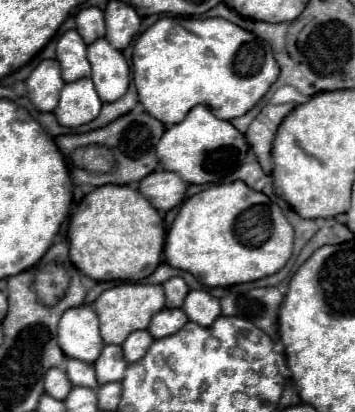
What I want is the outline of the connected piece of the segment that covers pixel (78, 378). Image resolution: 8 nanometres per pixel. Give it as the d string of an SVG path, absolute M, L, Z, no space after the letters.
M69 359L67 361L67 375L69 375L69 381L73 385L81 385L81 387L97 387L97 377L95 377L95 371L93 371L93 365L91 363L85 363L81 359Z

